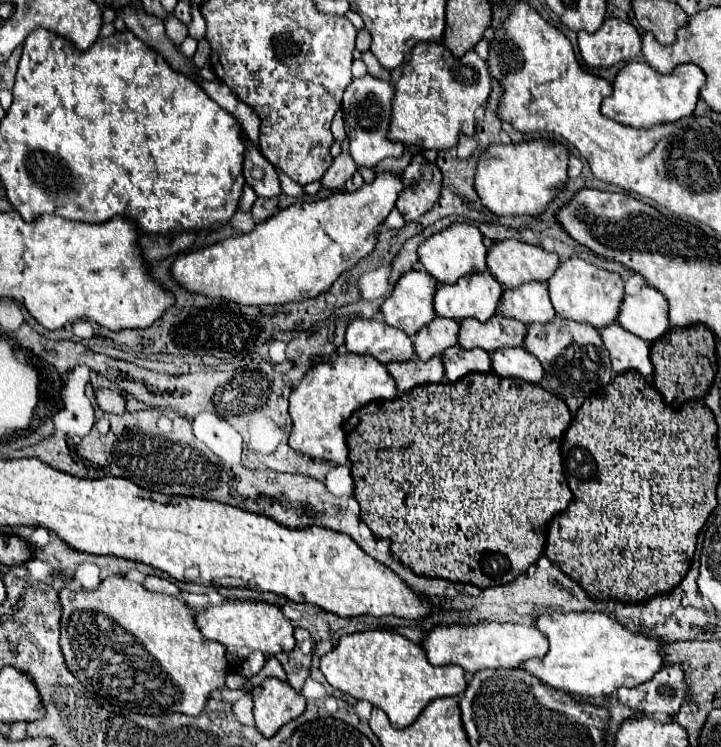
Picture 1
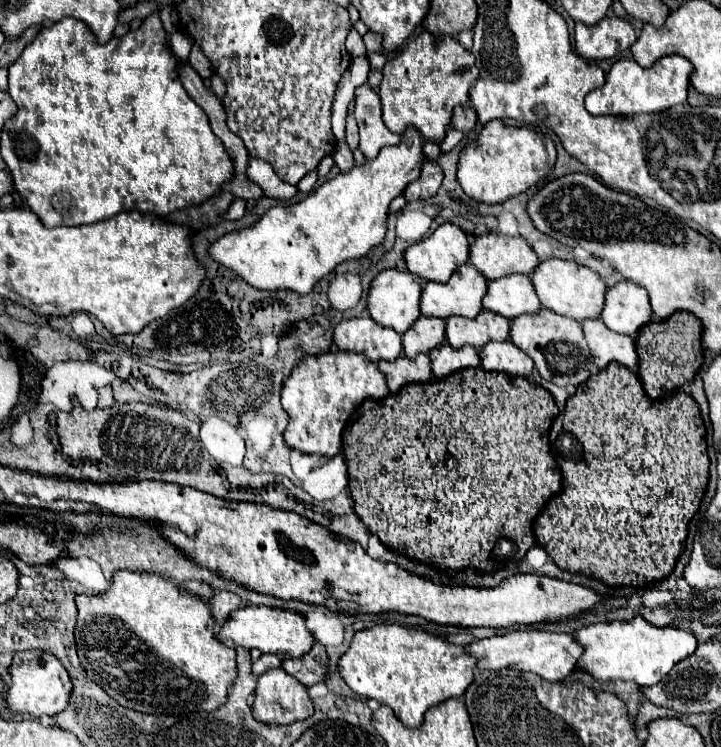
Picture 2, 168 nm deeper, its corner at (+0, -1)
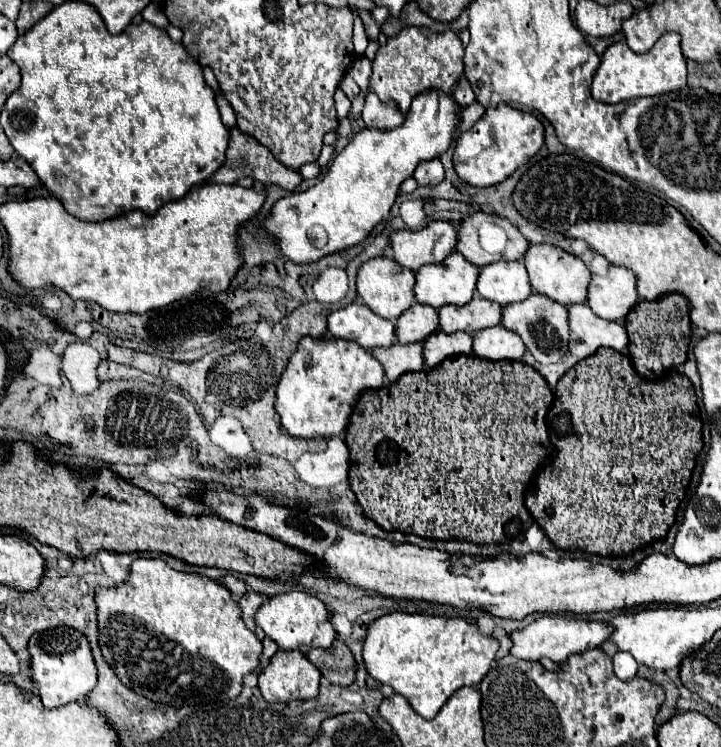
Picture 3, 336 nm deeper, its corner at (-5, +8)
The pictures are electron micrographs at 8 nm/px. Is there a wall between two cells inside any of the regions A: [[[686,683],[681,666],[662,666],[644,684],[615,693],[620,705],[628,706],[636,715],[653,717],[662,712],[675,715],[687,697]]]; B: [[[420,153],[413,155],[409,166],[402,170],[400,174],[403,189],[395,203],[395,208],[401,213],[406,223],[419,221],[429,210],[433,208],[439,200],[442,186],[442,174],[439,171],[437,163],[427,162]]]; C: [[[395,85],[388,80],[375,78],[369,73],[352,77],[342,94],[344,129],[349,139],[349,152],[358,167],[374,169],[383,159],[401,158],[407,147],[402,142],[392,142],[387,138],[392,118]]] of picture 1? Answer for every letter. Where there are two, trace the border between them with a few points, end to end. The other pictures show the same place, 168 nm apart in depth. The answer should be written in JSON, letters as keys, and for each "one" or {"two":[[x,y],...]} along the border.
{"A":"one","B":"one","C":"one"}

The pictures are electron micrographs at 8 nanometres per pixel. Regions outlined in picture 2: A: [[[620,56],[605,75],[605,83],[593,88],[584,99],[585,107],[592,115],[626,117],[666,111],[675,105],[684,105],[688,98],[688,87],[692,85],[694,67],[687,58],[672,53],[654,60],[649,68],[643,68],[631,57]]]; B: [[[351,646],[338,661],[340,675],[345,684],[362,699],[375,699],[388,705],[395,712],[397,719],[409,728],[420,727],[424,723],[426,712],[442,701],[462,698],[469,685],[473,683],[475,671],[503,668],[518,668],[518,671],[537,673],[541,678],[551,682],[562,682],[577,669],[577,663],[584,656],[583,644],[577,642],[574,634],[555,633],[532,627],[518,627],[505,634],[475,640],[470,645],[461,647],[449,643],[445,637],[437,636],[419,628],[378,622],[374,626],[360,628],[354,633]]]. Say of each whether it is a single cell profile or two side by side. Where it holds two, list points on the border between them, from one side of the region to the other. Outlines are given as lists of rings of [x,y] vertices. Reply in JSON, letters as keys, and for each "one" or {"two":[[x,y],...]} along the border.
{"A":"one","B":{"two":[[463,648],[476,660],[475,667],[477,670]]}}

